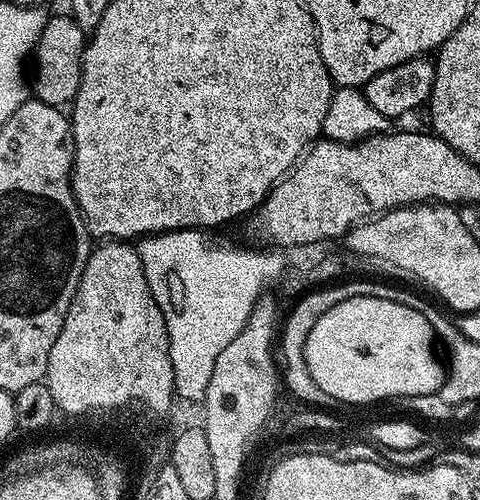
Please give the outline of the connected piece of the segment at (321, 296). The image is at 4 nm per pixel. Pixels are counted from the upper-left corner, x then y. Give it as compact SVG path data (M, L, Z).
M355 277L350 281L336 281L330 285L319 285L308 295L303 295L295 303L295 308L287 315L287 320L281 323L281 341L283 337L283 361L281 357L281 379L287 387L303 403L324 403L328 402L328 397L320 387L313 381L313 377L307 368L307 362L303 356L303 346L307 340L307 334L321 321L321 317L333 305L341 305L343 299L348 299L350 295L369 295L372 294L370 278Z

